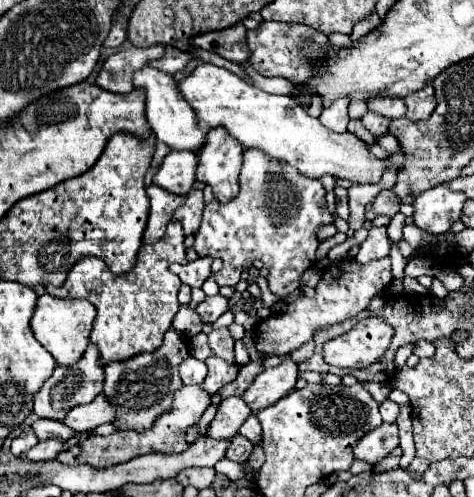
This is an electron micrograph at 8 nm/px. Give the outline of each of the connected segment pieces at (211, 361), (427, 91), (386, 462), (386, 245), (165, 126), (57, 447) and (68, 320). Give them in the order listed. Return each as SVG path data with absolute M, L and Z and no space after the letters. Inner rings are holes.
M212 355L206 359L206 365L208 365L208 375L202 383L202 387L210 393L216 393L218 389L222 389L226 383L234 381L240 367L236 363L224 363L224 359Z
M426 83L420 91L414 91L410 95L406 95L406 117L410 121L424 121L432 115L432 111L436 109L436 97L434 97L434 89L430 83Z
M396 447L390 455L386 455L380 463L376 463L376 465L374 465L374 471L376 471L376 473L384 473L384 471L390 471L392 467L398 467L400 457L402 457L402 449L400 449L400 447Z
M372 227L368 231L366 241L360 245L356 261L370 263L370 261L386 257L388 253L390 253L390 239L386 235L386 227Z
M146 65L142 71L136 71L134 87L144 89L144 93L146 93L146 119L148 119L148 125L152 127L152 131L156 133L158 141L162 141L168 147L178 151L184 151L184 149L200 151L200 147L204 147L206 131L200 127L192 107L188 107L186 99L176 91L176 83L174 83L172 75L160 71L152 65Z
M46 439L46 441L40 441L36 447L32 447L26 457L30 461L46 461L46 459L54 459L60 451L64 451L66 447L66 441L64 439Z
M44 293L38 297L30 327L36 335L36 339L44 345L46 351L52 353L52 357L56 359L58 365L72 365L84 355L84 351L90 343L90 331L92 331L94 317L96 317L96 309L88 301L82 301L82 299L70 301L70 299L60 299L60 297Z

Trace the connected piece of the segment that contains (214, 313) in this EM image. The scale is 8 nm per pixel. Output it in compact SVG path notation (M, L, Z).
M220 293L214 297L206 297L198 307L196 307L198 315L202 317L204 323L214 323L222 313L228 311L228 299L222 297Z

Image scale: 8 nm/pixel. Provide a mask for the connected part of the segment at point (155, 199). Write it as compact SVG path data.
M150 185L148 197L150 197L150 215L144 231L144 243L156 243L158 239L164 237L166 225L172 219L174 209L184 203L186 195L174 195L158 185Z

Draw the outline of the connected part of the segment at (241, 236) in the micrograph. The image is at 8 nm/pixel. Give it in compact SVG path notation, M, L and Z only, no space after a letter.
M254 149L244 151L244 163L242 163L242 171L240 171L240 193L228 203L210 201L204 207L202 225L194 235L196 237L194 249L198 255L220 257L224 261L222 271L216 275L216 283L220 287L236 285L240 281L242 271L250 263L262 261L262 265L270 271L270 275L268 275L270 291L278 297L284 297L284 295L292 293L294 289L298 289L300 275L308 267L312 267L312 263L316 259L316 247L318 247L316 231L324 225L330 225L332 215L320 207L326 191L318 179L308 179L296 171L274 171L272 173L270 165L272 165L272 159L268 159L268 155L264 155L262 151L254 151Z

